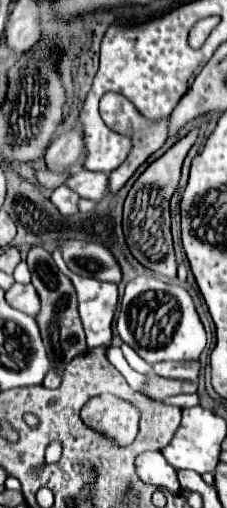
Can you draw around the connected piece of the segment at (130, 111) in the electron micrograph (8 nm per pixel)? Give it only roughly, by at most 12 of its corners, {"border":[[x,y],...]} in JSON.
{"border":[[106,93],[100,115],[134,147],[110,173],[110,193],[164,145],[168,119],[146,119],[126,97]]}

